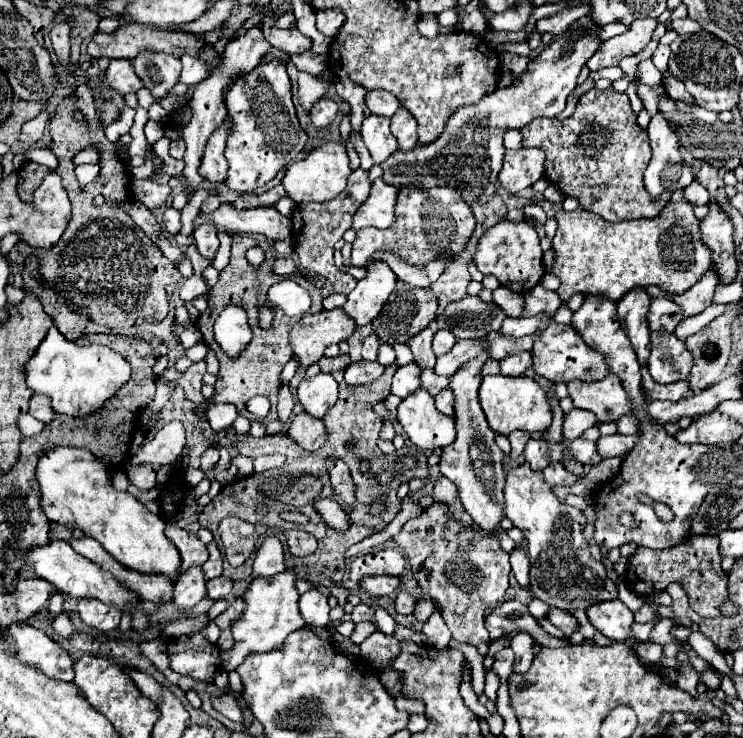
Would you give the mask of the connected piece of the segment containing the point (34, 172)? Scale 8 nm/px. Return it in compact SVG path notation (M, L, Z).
M27 163L19 171L19 187L17 187L17 191L23 197L23 201L31 201L33 191L41 185L43 177L45 177L45 167L43 165L37 165L37 163Z

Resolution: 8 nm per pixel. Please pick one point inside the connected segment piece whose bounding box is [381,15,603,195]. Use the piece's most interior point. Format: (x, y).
(468, 155)

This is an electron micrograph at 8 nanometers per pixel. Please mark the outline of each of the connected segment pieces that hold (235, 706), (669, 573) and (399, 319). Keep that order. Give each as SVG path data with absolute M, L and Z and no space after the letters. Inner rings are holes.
M221 695L221 697L213 697L213 707L225 715L227 719L231 721L243 721L243 715L241 715L241 709L239 709L239 703L233 695Z
M693 535L691 541L661 549L661 551L642 546L637 547L637 551L629 557L629 567L625 571L625 583L637 595L665 591L671 581L677 581L683 585L693 611L697 611L703 617L719 615L719 607L727 599L727 575L721 569L719 539L711 535ZM641 561L643 565L647 563L647 567L641 567Z
M403 285L397 287L395 291L389 295L387 303L383 305L383 311L379 313L379 319L375 319L373 323L373 333L383 341L383 343L405 343L411 335L419 333L421 329L425 329L437 315L437 297L431 289L417 289L411 285Z

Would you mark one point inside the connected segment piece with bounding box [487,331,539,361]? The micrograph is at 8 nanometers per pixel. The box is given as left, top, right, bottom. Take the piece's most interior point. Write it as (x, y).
(500, 346)

